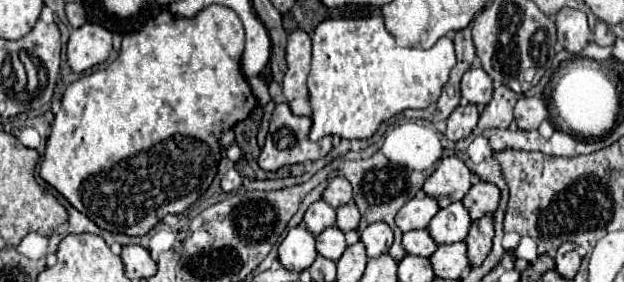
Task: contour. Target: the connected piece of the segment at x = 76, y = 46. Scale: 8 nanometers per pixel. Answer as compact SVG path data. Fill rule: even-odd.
M85 23L71 31L67 43L67 61L75 73L83 73L99 63L103 63L111 53L111 33L93 23Z

